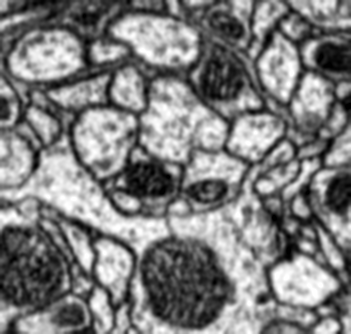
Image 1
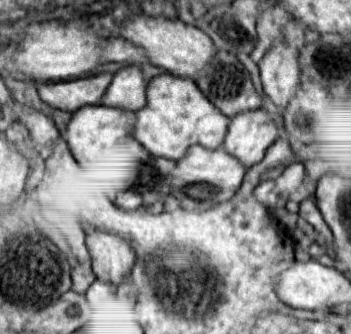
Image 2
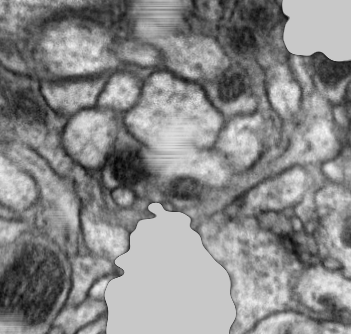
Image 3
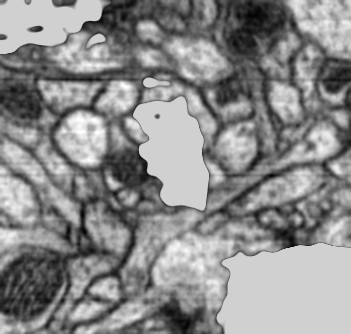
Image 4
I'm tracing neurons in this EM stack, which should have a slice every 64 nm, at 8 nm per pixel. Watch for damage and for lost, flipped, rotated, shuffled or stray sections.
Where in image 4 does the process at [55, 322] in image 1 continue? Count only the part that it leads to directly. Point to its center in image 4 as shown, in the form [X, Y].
[87, 310]

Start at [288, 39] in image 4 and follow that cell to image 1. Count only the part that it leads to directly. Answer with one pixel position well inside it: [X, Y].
[269, 10]

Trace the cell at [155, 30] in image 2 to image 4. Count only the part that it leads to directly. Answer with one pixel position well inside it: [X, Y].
[201, 62]

